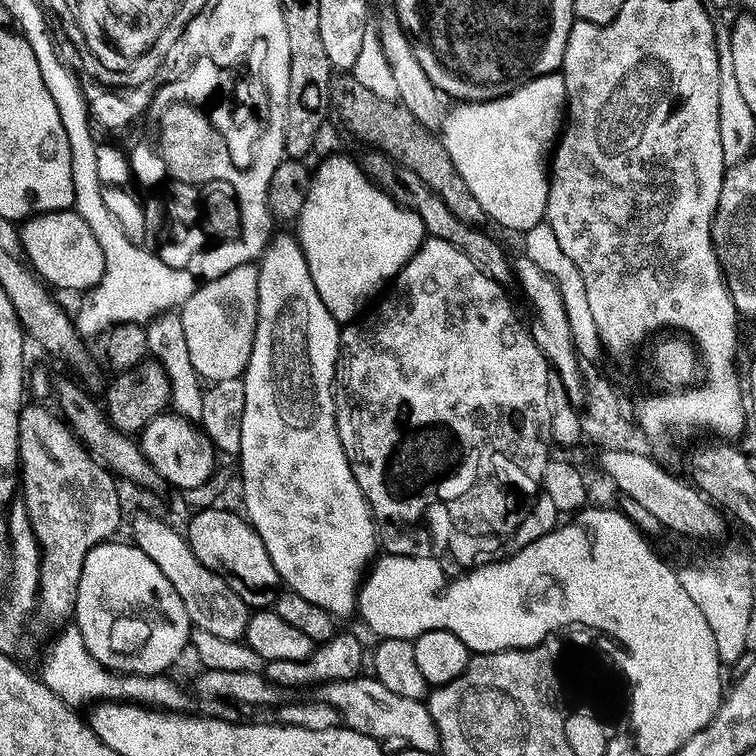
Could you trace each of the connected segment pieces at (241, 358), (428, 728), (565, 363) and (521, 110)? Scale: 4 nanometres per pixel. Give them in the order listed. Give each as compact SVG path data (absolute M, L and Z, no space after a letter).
M255 263L243 264L218 278L203 281L179 309L190 362L205 381L243 377L254 346L259 273Z
M361 674L353 680L329 680L319 689L319 699L337 712L343 727L352 728L381 742L401 740L420 752L436 752L440 746L440 732L430 718L423 699L402 698L388 690L372 674Z
M520 254L514 260L514 280L520 283L524 296L532 307L536 317L530 323L530 331L534 342L548 359L551 371L560 379L564 392L572 400L578 402L585 399L585 385L580 373L581 358L577 355L574 342L571 340L570 323L567 321L566 308L563 306L562 294L555 281L538 268L525 254Z
M551 72L545 76L539 76L533 80L527 80L525 84L521 84L512 89L511 92L506 92L496 100L477 100L475 102L456 102L451 106L452 109L445 111L442 116L442 123L438 129L439 135L446 150L453 159L453 164L456 167L457 173L461 175L462 181L466 182L471 194L478 200L485 217L489 221L493 220L496 224L501 224L504 228L509 228L512 232L525 234L536 224L541 223L545 219L548 211L548 181L550 179L550 157L553 155L554 149L558 143L558 137L562 131L562 121L566 116L566 82L560 72Z

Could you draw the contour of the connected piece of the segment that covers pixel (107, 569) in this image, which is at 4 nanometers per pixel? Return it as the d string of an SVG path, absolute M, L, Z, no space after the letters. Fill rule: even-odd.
M105 542L94 546L82 562L82 578L78 578L78 594L74 623L82 634L86 650L103 668L129 676L159 676L189 647L193 625L174 586L162 570L132 542Z

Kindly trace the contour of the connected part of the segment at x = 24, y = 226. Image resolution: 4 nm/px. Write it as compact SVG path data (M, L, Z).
M75 210L41 212L25 219L19 225L20 246L31 271L45 285L56 288L73 288L77 294L88 292L103 276L105 258L94 230Z

